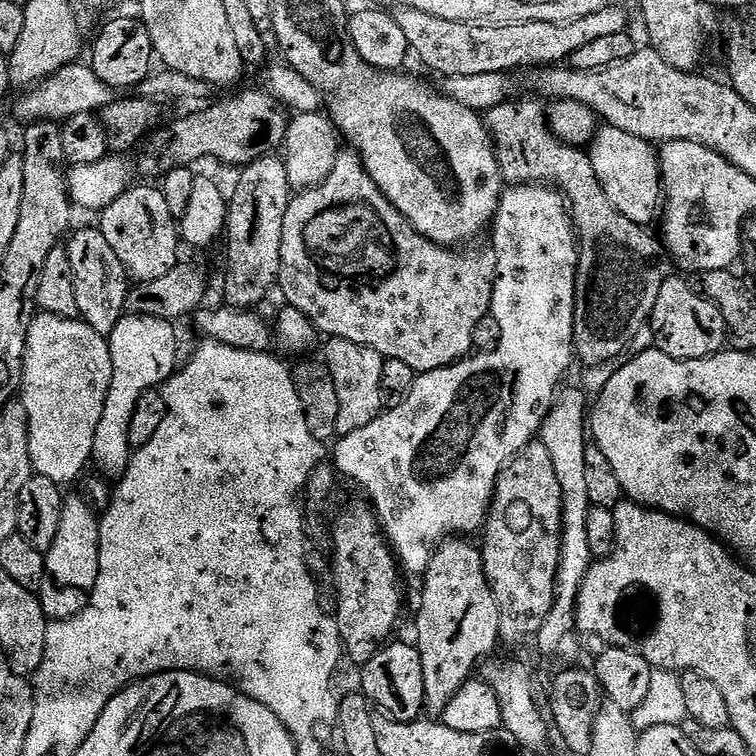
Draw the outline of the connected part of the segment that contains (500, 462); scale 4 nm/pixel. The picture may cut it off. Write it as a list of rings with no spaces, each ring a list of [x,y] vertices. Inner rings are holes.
[[[517,184],[515,186],[508,186],[503,189],[500,197],[500,205],[496,208],[496,219],[494,221],[494,227],[491,229],[492,232],[492,248],[496,251],[496,272],[494,268],[494,275],[492,276],[492,307],[490,309],[491,315],[496,315],[496,328],[500,331],[500,337],[496,340],[496,345],[493,346],[489,352],[477,351],[475,354],[469,355],[467,358],[459,360],[456,364],[451,364],[445,368],[439,368],[433,372],[425,372],[417,375],[416,382],[413,384],[408,395],[403,397],[395,406],[389,410],[381,411],[380,415],[374,418],[374,422],[370,422],[370,426],[366,426],[362,430],[354,430],[350,434],[340,436],[335,441],[336,444],[336,460],[334,459],[334,467],[341,477],[349,476],[350,479],[356,480],[356,484],[361,488],[362,491],[368,495],[367,503],[370,505],[373,512],[376,514],[376,522],[380,526],[380,531],[395,559],[398,561],[399,567],[405,568],[408,572],[416,572],[416,574],[422,574],[428,569],[428,563],[432,557],[433,552],[449,538],[459,537],[461,534],[468,534],[464,532],[476,532],[479,533],[483,529],[484,522],[488,518],[488,505],[492,502],[492,491],[496,489],[496,480],[500,476],[500,471],[504,468],[505,464],[512,459],[516,453],[521,452],[527,444],[533,443],[534,437],[539,433],[541,424],[544,423],[544,414],[546,409],[551,405],[554,397],[557,395],[558,389],[561,387],[564,375],[568,372],[568,367],[571,366],[572,360],[574,364],[574,345],[572,343],[572,327],[574,326],[574,306],[576,305],[576,261],[578,259],[578,237],[576,235],[576,229],[572,223],[572,217],[570,215],[570,209],[563,196],[560,195],[559,191],[555,187],[545,186],[543,184]]]

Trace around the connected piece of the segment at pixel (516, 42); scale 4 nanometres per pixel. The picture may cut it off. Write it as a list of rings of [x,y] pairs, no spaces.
[[[618,6],[606,7],[596,13],[586,14],[577,20],[569,20],[566,24],[554,22],[534,22],[523,20],[517,24],[467,24],[466,22],[446,22],[446,18],[434,18],[434,14],[422,14],[422,10],[401,8],[395,13],[398,26],[406,34],[408,47],[432,72],[437,72],[440,78],[457,76],[458,74],[512,74],[515,68],[523,64],[536,64],[535,66],[556,66],[567,61],[574,50],[594,42],[594,38],[603,38],[606,34],[618,34],[625,31],[624,12]]]

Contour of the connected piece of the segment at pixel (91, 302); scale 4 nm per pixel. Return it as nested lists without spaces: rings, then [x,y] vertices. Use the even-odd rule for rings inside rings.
[[[99,227],[78,228],[66,240],[70,266],[74,270],[76,310],[79,319],[108,338],[119,320],[126,315],[124,302],[128,297],[130,277],[122,262],[118,262],[118,254],[114,254],[110,242],[106,242]]]

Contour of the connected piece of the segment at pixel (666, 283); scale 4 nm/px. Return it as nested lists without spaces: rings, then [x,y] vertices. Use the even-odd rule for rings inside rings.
[[[665,279],[661,283],[652,307],[651,324],[656,335],[655,347],[675,360],[701,360],[715,356],[726,344],[724,319],[718,306],[684,280]]]

